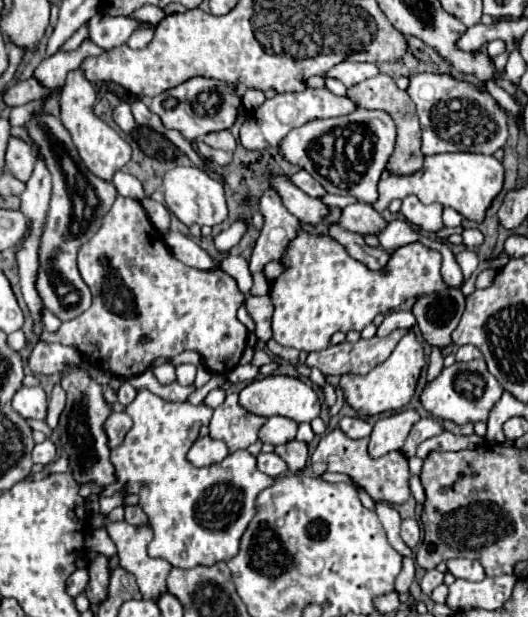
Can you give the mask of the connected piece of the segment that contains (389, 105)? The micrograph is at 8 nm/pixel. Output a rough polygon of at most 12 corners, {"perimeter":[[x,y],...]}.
{"perimeter":[[379,74],[351,86],[357,107],[383,108],[397,142],[389,174],[421,170],[421,128],[407,90]]}

